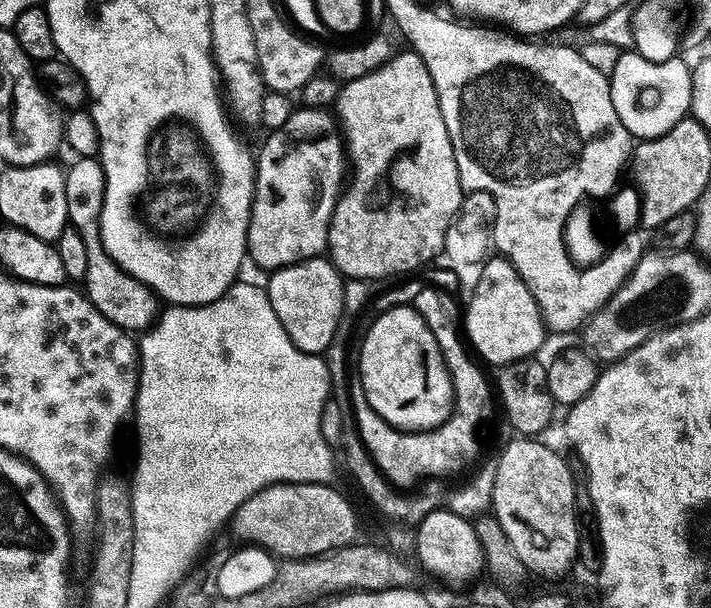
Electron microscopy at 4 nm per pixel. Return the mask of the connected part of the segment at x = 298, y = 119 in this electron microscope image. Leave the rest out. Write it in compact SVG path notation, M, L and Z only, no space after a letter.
M307 106L297 107L290 114L290 118L286 118L286 126L273 128L267 135L268 137L265 138L264 145L261 146L260 152L258 148L258 155L256 156L256 197L252 199L252 217L250 218L250 226L248 227L248 256L250 257L251 263L253 260L258 267L275 270L277 268L285 268L291 264L297 264L303 260L317 259L327 249L328 231L332 225L332 215L336 209L336 203L341 198L342 185L345 183L346 141L342 135L342 129L337 117L328 108L310 108Z

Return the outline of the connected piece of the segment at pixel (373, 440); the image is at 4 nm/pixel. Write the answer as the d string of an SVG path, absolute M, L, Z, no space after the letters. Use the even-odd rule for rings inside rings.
M444 290L443 298L445 300L440 301L438 305L442 318L439 313L433 312L427 325L430 326L430 330L436 328L434 338L440 336L438 344L444 344L444 351L441 354L444 365L448 367L448 375L452 379L452 413L446 418L446 422L442 422L436 428L428 429L427 432L405 432L391 427L378 414L378 410L370 406L366 398L366 390L362 390L360 379L352 380L350 412L351 415L352 412L356 415L355 431L360 433L360 440L372 455L373 462L380 468L380 473L397 488L405 490L411 489L425 478L445 478L444 476L450 475L451 472L462 471L479 454L480 427L483 426L484 419L491 414L492 404L494 408L493 385L484 377L485 369L473 359L462 339L461 305L456 305L455 295L451 291ZM452 324L458 327L454 332L452 332Z

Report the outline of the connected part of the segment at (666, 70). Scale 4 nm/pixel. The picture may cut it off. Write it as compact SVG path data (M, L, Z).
M635 50L621 51L608 85L614 110L618 110L622 126L626 126L633 138L653 140L655 136L666 134L679 120L689 115L692 69L689 62L680 59L652 62Z

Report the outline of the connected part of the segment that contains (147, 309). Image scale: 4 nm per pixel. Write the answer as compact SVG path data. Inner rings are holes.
M82 156L73 159L72 165L67 165L64 173L66 182L66 204L68 223L82 234L82 242L86 242L86 278L83 287L88 300L110 322L124 329L129 334L140 334L157 319L158 297L150 291L138 278L126 274L104 252L100 237L100 211L104 201L104 171L99 159ZM88 287L88 288L87 288Z

